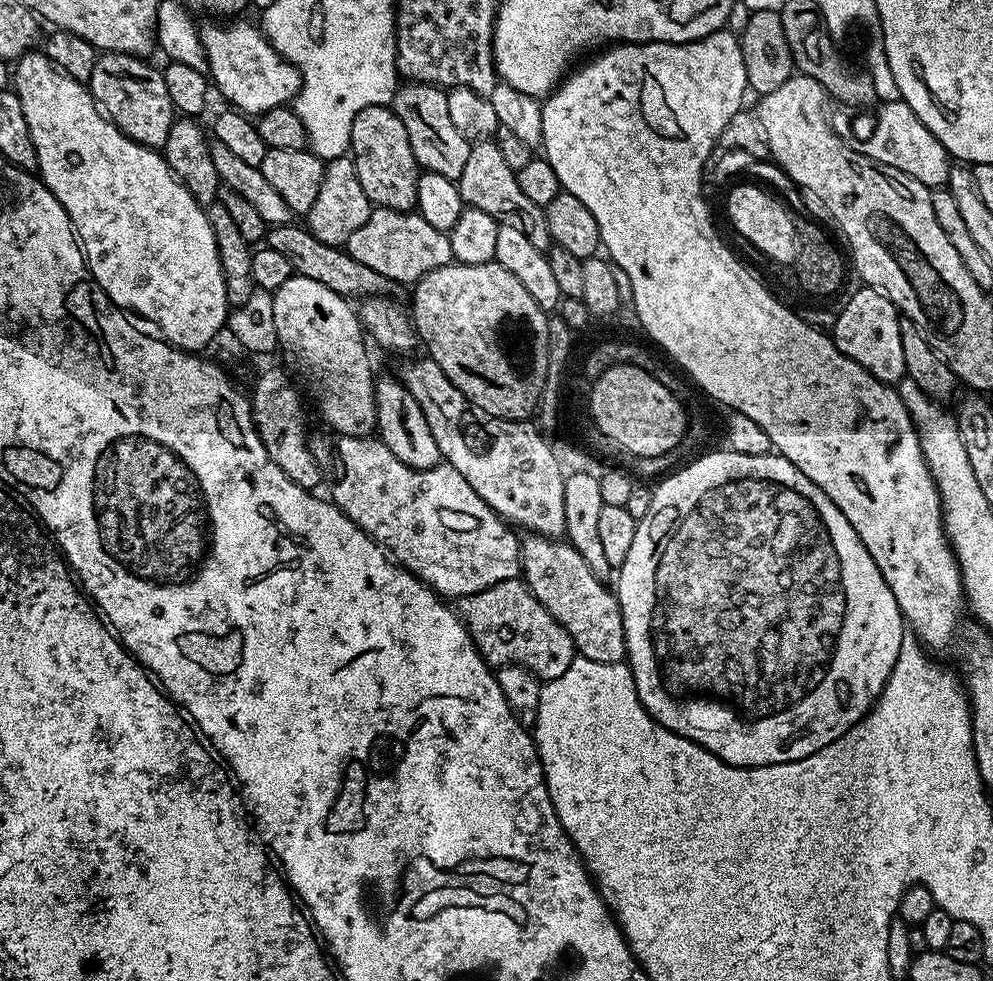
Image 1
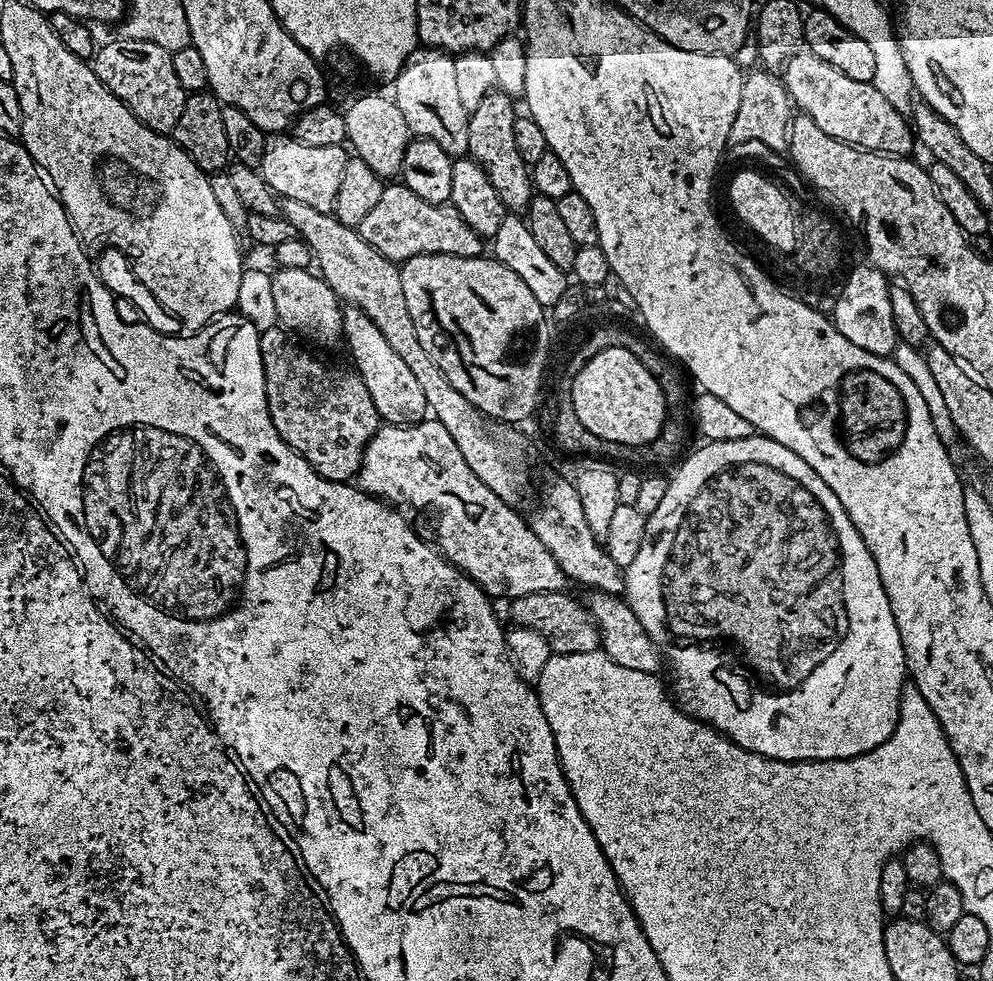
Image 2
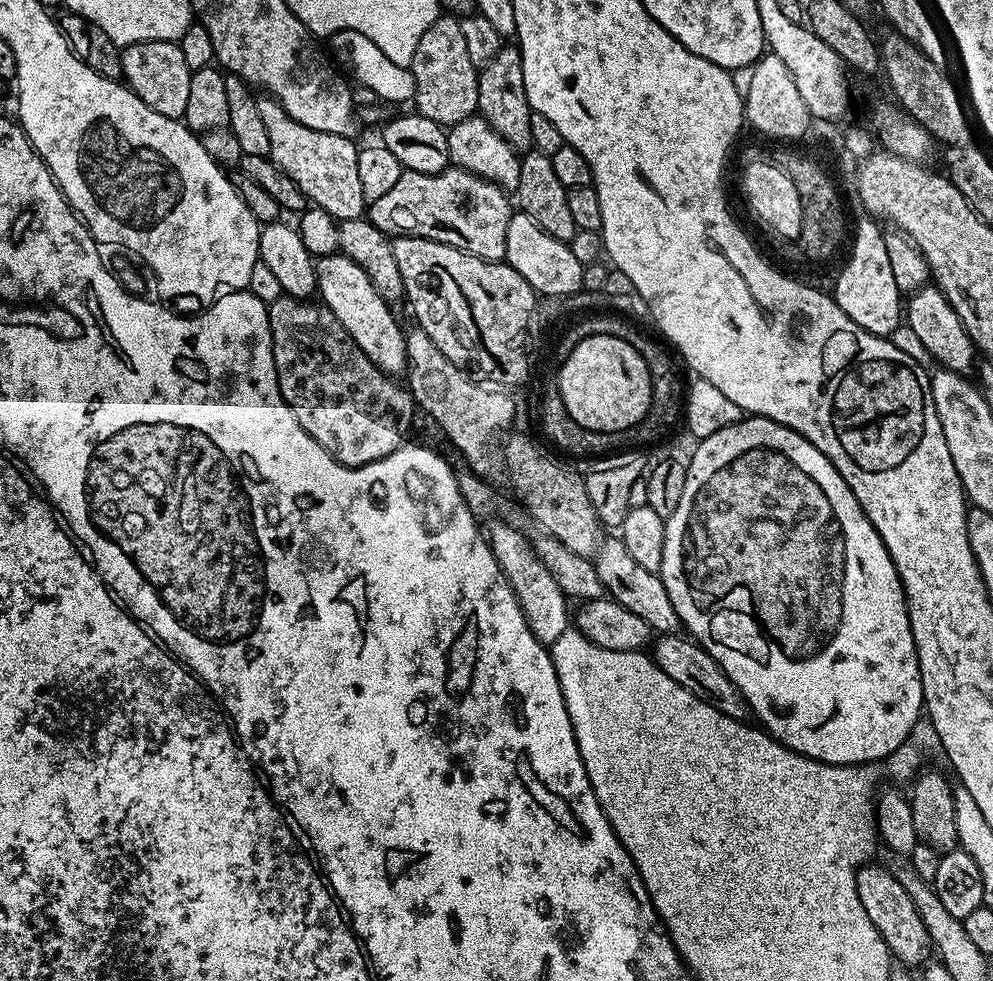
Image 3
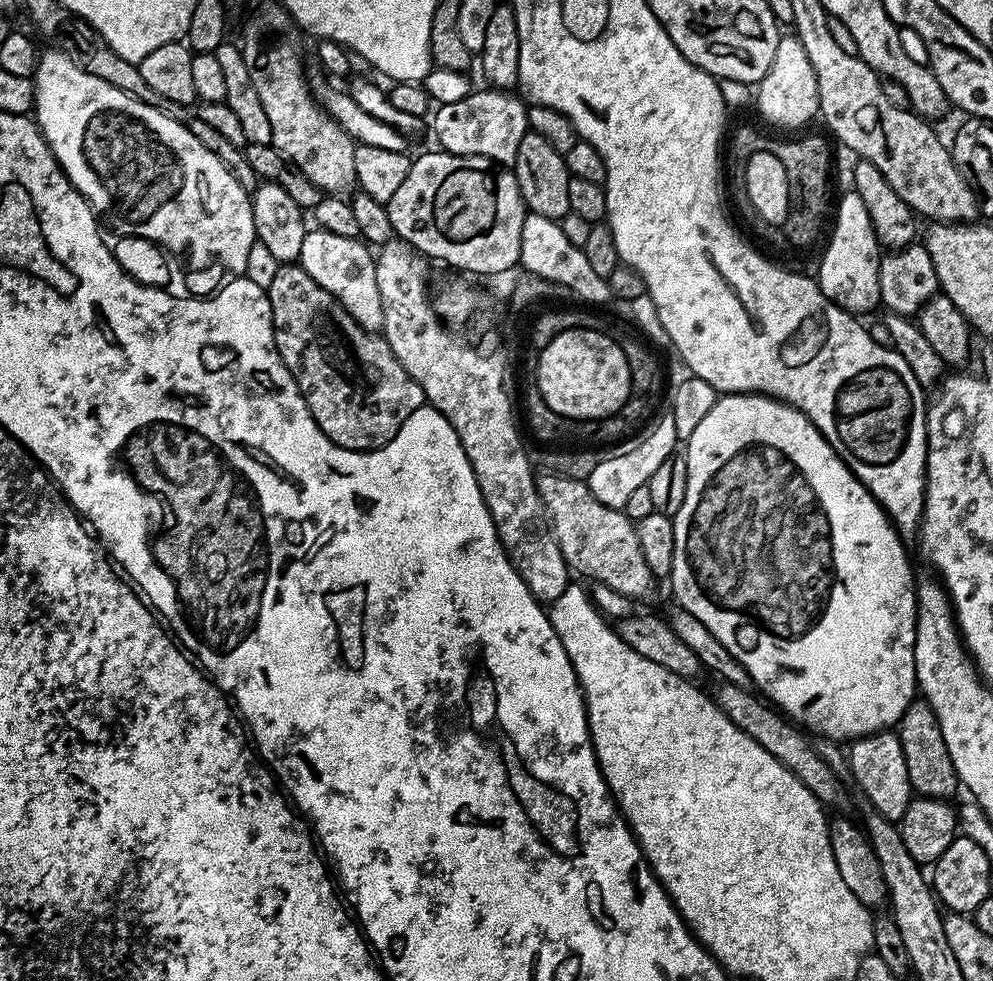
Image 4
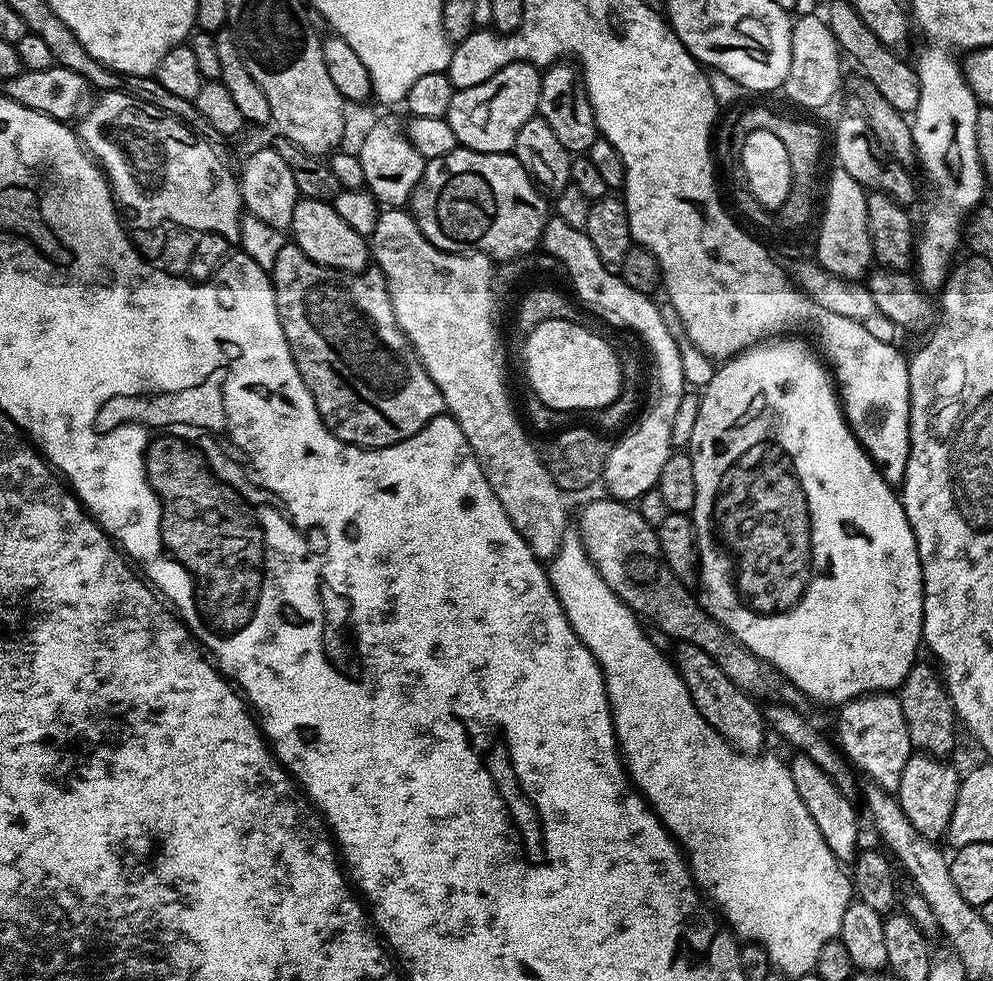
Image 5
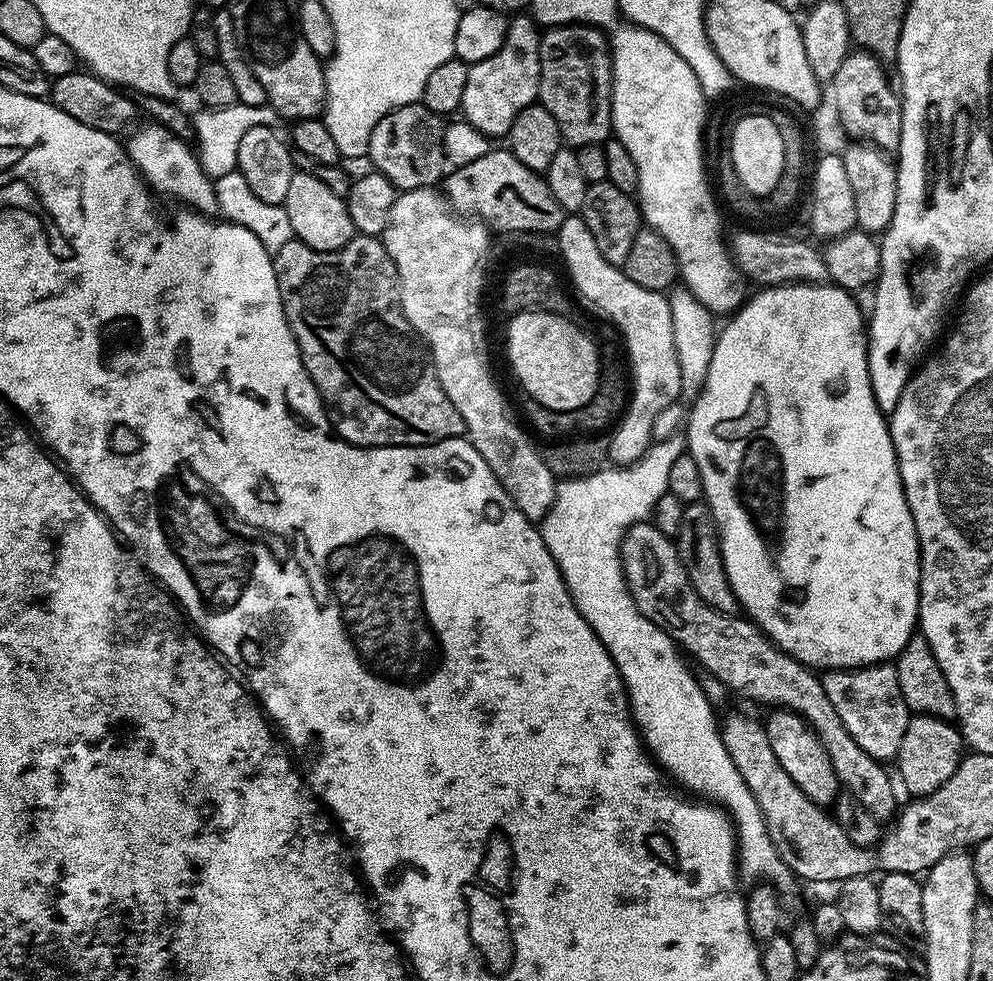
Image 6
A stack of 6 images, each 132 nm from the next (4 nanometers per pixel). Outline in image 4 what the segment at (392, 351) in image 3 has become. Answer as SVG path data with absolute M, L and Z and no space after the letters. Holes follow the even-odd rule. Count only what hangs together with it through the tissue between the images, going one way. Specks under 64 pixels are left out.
M316 228L305 231L302 238L302 254L299 265L348 311L363 328L380 330L384 327L384 311L382 310L382 294L378 294L378 278L376 277L376 261L367 243L357 238L342 238L339 234L330 234L326 230Z

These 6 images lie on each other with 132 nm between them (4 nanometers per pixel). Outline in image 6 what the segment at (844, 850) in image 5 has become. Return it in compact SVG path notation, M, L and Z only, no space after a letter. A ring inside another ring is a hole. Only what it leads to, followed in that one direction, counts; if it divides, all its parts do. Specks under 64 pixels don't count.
M787 710L769 711L768 720L763 721L766 738L770 738L770 746L782 762L782 770L794 778L794 786L810 798L810 802L821 806L832 806L841 791L838 774L834 774L834 762L830 762L830 754L826 754L826 746L818 738L818 734L803 720L797 712Z

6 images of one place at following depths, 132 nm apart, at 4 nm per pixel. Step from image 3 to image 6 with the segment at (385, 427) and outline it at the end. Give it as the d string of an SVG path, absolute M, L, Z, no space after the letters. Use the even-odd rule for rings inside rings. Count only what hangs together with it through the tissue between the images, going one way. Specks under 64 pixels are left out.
M357 234L350 242L346 242L346 246L329 252L314 250L301 240L294 238L290 242L286 242L286 246L282 246L282 250L274 253L272 265L274 274L278 278L278 294L282 298L282 310L286 314L286 322L298 342L298 350L302 362L306 366L306 374L310 374L324 403L324 410L328 412L328 421L332 423L332 430L341 440L345 440L347 444L357 444L360 448L393 448L403 444L409 446L433 444L450 438L461 438L465 435L462 414L458 414L458 410L454 410L454 402L450 402L450 398L446 398L446 390L442 390L442 382L438 382L438 370L432 361L432 353L429 352L427 344L420 339L420 335L412 329L406 318L400 301L398 270L394 266L394 258L390 258L381 237Z

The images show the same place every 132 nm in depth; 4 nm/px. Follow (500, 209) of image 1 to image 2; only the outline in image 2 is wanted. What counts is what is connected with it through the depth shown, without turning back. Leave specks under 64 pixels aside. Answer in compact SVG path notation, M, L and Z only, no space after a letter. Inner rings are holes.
M499 90L486 94L486 98L478 102L478 106L468 117L467 155L484 169L498 198L502 200L509 213L520 214L532 201L534 189L529 165L522 158L518 146L514 146L514 122L518 112L517 109L512 109L512 104L513 97Z

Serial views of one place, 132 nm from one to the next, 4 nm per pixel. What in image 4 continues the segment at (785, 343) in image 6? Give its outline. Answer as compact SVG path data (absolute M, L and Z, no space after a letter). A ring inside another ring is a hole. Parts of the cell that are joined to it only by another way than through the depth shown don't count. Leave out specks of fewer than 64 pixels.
M733 392L721 395L716 404L710 406L710 411L707 412L706 418L702 418L702 422L698 422L698 426L694 429L694 434L690 434L690 438L686 442L686 448L688 448L688 450L686 449L688 462L686 496L682 501L682 506L672 517L672 525L674 526L674 566L672 567L670 583L672 583L672 592L676 595L675 603L683 608L684 611L694 614L694 618L698 618L698 622L702 622L702 626L706 626L706 630L710 630L710 634L714 634L714 638L718 638L718 642L722 642L722 646L726 646L726 650L730 650L730 654L734 654L734 658L738 658L738 662L742 662L746 674L750 674L753 685L757 689L760 687L758 689L759 695L771 701L787 719L801 729L807 730L809 733L821 732L819 735L829 740L851 742L861 736L870 736L873 732L882 732L899 725L905 710L912 705L913 699L918 692L916 659L914 658L914 646L916 645L916 585L918 580L917 577L912 577L912 564L908 561L908 552L904 549L903 542L900 541L903 540L901 533L897 532L895 524L884 513L884 507L873 498L868 487L848 469L846 462L842 462L842 458L833 450L830 442L826 442L824 435L816 429L814 422L810 422L810 418L806 418L806 414L802 414L797 408L792 408L788 404L783 404L781 400L774 400L770 396L749 394L747 392Z

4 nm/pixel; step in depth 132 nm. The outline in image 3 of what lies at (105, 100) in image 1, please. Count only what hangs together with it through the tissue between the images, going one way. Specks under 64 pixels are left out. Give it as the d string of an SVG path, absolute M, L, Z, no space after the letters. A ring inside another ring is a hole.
M147 40L141 44L127 45L120 53L122 80L127 87L150 110L166 114L166 118L180 120L186 110L186 101L190 99L190 78L192 71L186 66L186 57L182 54L179 43L171 40Z

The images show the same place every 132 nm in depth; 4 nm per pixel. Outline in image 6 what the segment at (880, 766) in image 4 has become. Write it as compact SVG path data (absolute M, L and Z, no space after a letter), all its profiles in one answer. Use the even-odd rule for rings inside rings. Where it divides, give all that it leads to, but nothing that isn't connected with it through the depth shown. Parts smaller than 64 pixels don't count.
M885 662L868 668L833 668L823 673L822 679L830 702L834 702L834 710L838 710L838 718L842 718L842 726L850 730L850 738L854 738L870 758L895 761L910 719L895 667Z

